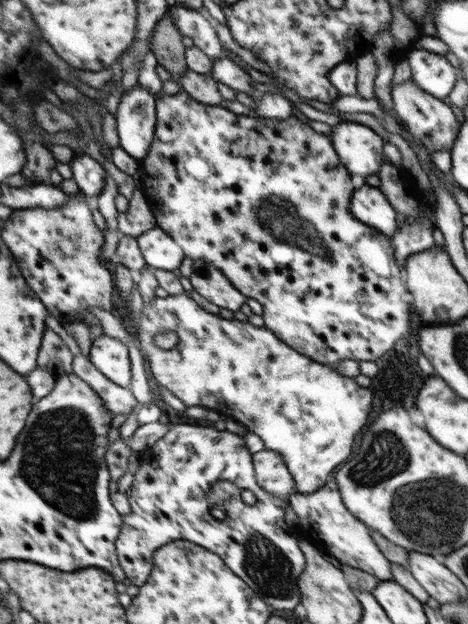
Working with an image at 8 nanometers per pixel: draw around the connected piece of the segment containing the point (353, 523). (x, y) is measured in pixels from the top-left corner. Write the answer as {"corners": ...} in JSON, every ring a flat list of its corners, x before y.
{"corners":[[330,476,326,484,313,493,294,491,287,502,299,518,296,533,313,543,323,554,335,557,341,564,367,571,379,581,391,581,394,578,392,563,380,552,375,540,371,539,371,530,363,525,362,521,359,521,342,502,334,478]]}

